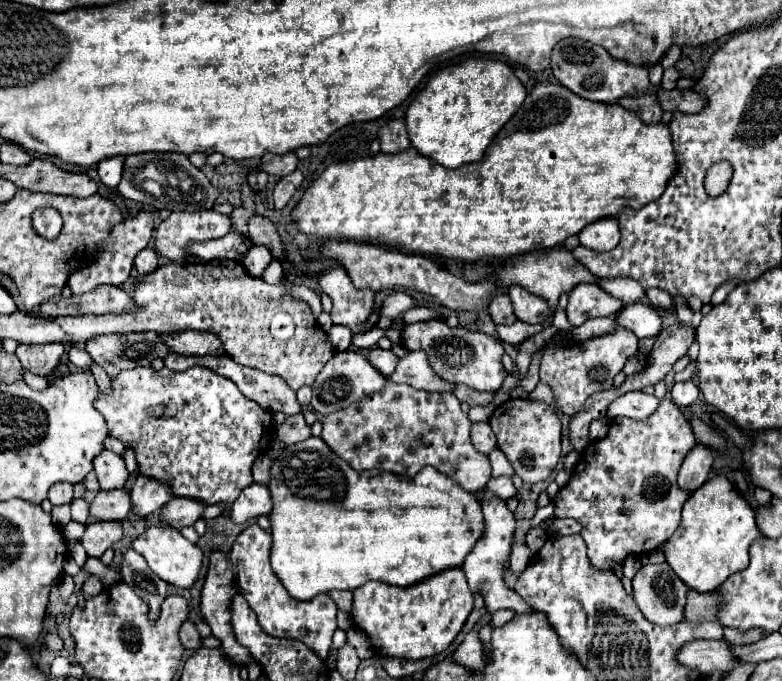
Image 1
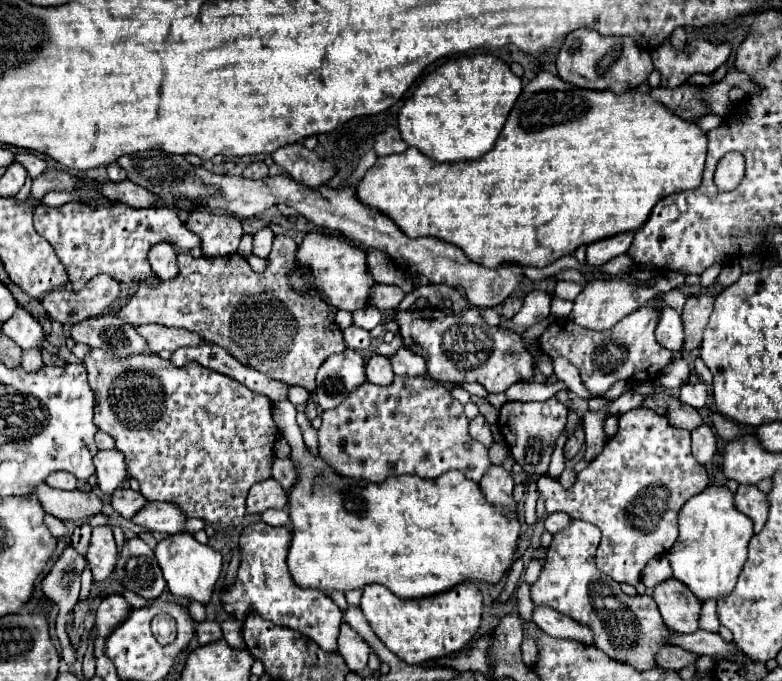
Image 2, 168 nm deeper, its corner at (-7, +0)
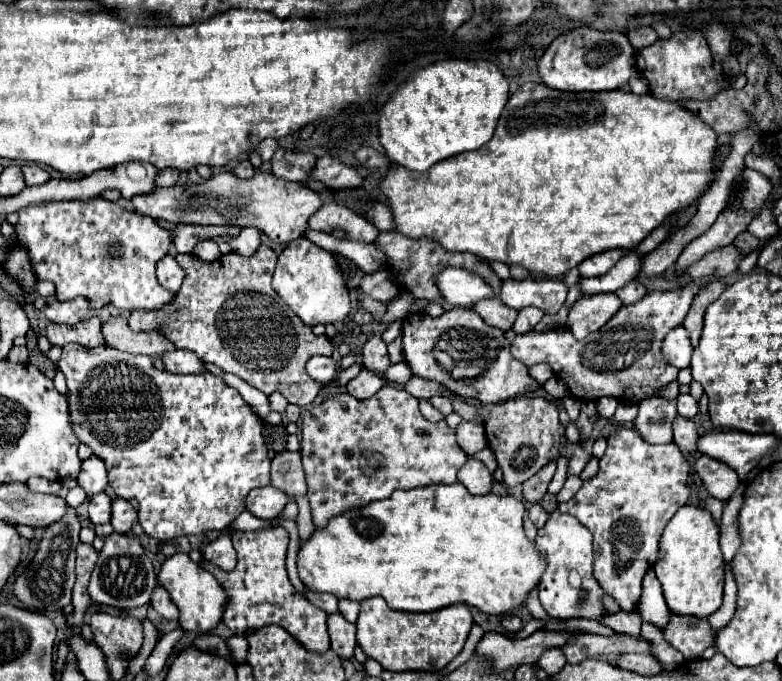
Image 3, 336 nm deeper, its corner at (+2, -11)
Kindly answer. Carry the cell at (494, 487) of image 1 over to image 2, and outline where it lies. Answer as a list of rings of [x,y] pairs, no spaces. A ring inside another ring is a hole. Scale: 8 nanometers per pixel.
[[[634,408],[618,416],[620,428],[614,438],[610,438],[604,450],[578,474],[578,480],[572,488],[562,488],[558,480],[542,476],[538,480],[540,498],[546,500],[546,512],[566,512],[572,518],[586,520],[602,530],[602,542],[596,552],[598,570],[612,576],[616,582],[628,582],[636,586],[640,574],[650,558],[668,552],[678,536],[676,514],[684,502],[700,494],[708,486],[708,474],[702,464],[690,452],[690,432],[680,430],[668,424],[666,416],[656,414],[654,410]]]

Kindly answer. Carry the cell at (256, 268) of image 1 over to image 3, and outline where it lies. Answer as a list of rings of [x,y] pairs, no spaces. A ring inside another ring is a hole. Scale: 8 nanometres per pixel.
[[[245,227],[237,237],[231,239],[231,249],[233,253],[239,253],[243,257],[251,257],[255,255],[255,251],[259,249],[261,239],[259,239],[259,229],[255,227]]]

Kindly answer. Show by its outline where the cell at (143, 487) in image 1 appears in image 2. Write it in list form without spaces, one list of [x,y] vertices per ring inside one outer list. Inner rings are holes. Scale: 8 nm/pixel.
[[[126,488],[126,490],[112,492],[110,494],[110,504],[120,516],[132,518],[146,504],[146,498],[140,492],[134,492],[134,490]]]

